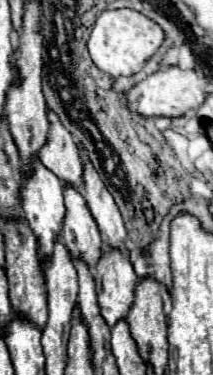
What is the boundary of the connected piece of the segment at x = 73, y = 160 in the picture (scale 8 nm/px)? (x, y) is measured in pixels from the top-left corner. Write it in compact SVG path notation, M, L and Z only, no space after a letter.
M47 110L47 120L49 120L49 134L47 142L39 150L39 158L59 180L65 180L79 188L81 160L77 160L77 144L53 110Z

